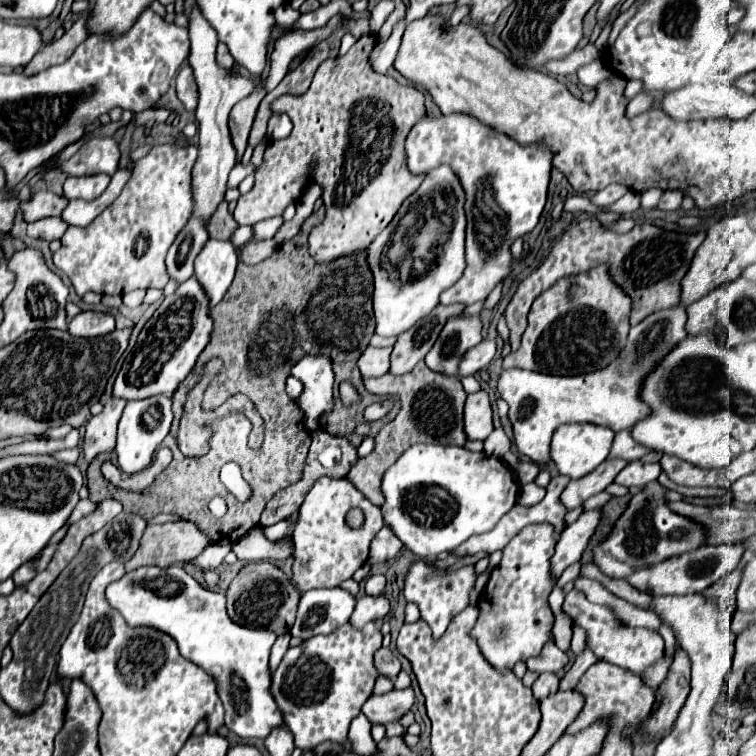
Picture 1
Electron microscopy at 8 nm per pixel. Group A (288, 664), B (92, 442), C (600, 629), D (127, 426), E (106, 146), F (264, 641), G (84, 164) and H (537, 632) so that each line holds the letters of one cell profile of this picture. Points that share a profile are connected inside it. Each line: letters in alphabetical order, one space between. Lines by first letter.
A
B
C
D
E G
F
H

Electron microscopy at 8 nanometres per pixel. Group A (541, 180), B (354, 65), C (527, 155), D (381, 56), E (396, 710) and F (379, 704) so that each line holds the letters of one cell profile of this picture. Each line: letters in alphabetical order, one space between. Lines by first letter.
A C
B
D
E F

